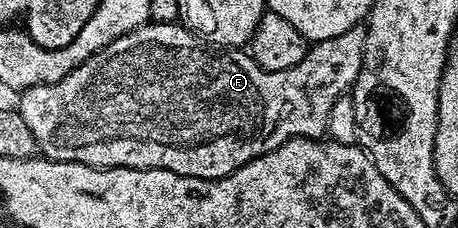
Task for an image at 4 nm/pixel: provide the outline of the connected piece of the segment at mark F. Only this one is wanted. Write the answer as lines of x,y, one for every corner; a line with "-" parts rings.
152,20
144,26
137,27
126,35
119,36
111,44
107,44
99,52
92,54
79,68
72,70
63,80
55,84
43,84
33,86
29,90
20,91
19,109
23,120
27,120
27,128
31,128
31,136
35,136
38,151
44,157
56,162
78,162
88,166
122,166
123,168
135,168
136,170
170,170
183,176
192,178
225,178
231,172
243,168
251,160
263,156
272,150
280,150
283,143
293,138
320,139
330,129
329,113
337,106
341,93
348,91
359,76
359,68
363,64
363,52
365,51
364,25
352,26
343,36
331,36
331,40
314,42
308,52
295,64
295,68
287,68
283,72
267,72
255,64
252,54
241,48
221,48
214,52
199,44
199,39
192,30
177,22
161,23

